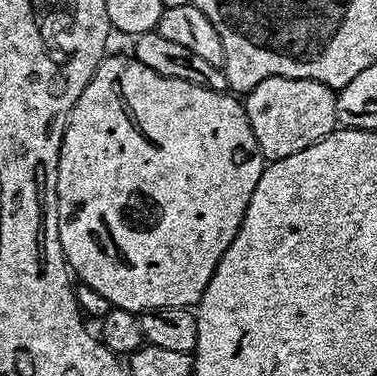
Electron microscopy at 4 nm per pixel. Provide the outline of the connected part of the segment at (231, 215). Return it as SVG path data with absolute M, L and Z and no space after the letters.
M112 53L99 63L93 80L81 92L77 104L67 117L67 126L63 129L63 143L59 153L57 168L57 212L59 213L59 239L68 267L82 285L93 288L105 296L112 306L126 310L146 312L164 310L170 306L194 307L205 292L221 256L233 244L237 232L243 223L253 188L261 180L265 159L259 151L253 128L249 124L246 105L234 93L222 90L210 90L185 80L173 80L145 68L134 56L127 58L123 54Z

